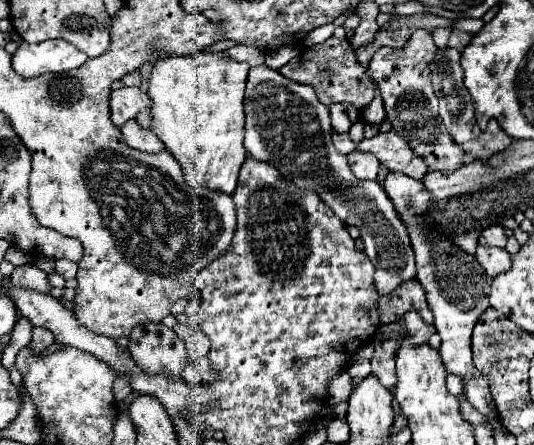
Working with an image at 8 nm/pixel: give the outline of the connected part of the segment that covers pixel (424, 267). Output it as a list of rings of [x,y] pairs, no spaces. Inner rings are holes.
[[[389,172],[389,176],[383,182],[383,188],[387,196],[393,200],[397,214],[401,216],[401,220],[405,222],[409,230],[411,246],[415,250],[417,278],[427,292],[427,302],[435,316],[435,328],[441,336],[439,352],[441,352],[443,364],[447,372],[463,380],[463,388],[465,388],[463,394],[471,402],[471,406],[485,416],[485,424],[491,428],[497,428],[501,426],[501,420],[499,420],[499,414],[495,414],[495,402],[491,398],[489,386],[483,374],[479,374],[479,370],[475,370],[471,362],[471,332],[477,318],[489,306],[489,290],[493,280],[487,278],[487,274],[483,274],[483,268],[473,256],[465,254],[459,246],[455,246],[453,242],[449,242],[447,238],[431,230],[423,214],[427,212],[427,206],[433,202],[433,198],[423,190],[421,180],[415,180],[399,172]]]

